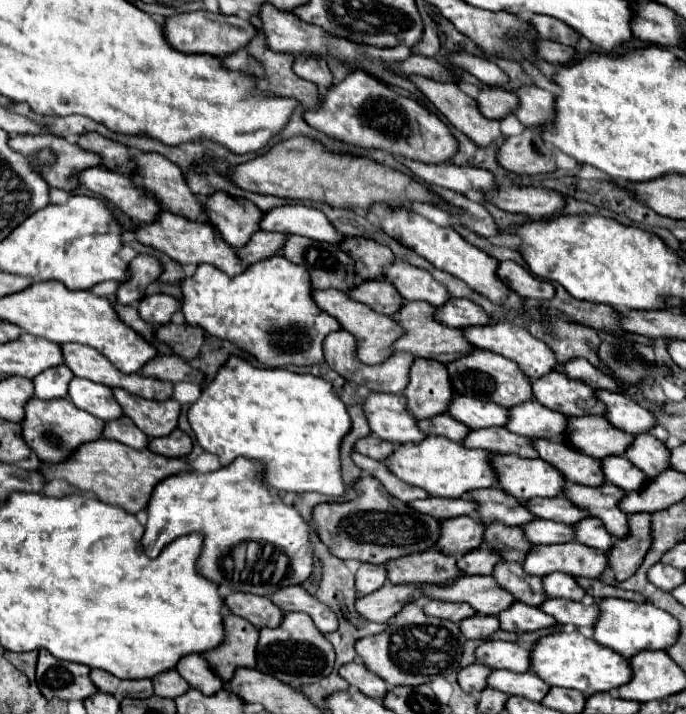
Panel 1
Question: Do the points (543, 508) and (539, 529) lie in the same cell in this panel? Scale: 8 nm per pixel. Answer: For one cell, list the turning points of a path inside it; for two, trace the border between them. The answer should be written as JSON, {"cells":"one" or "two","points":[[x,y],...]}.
{"cells":"two","points":[[536,518],[546,519],[549,521],[558,521],[559,523],[566,523],[567,525],[573,526]]}

